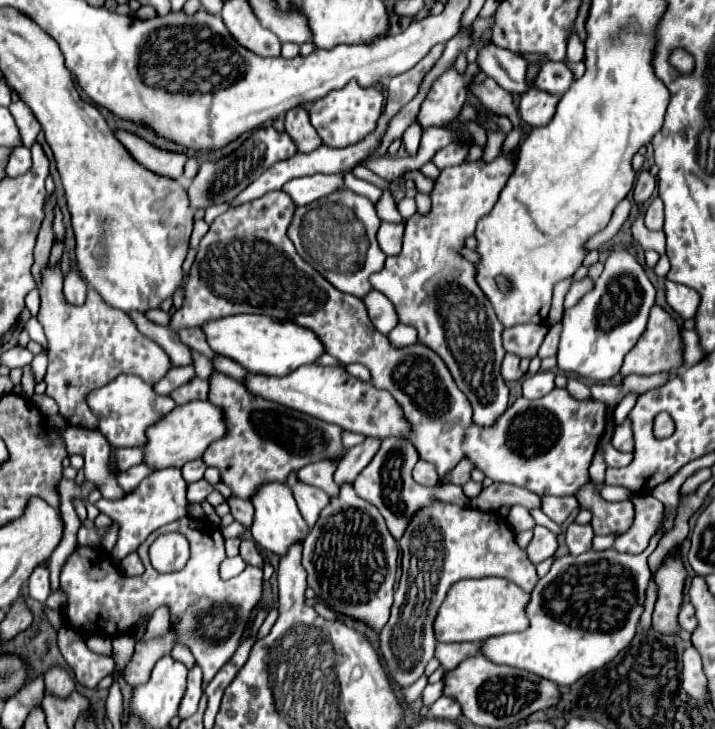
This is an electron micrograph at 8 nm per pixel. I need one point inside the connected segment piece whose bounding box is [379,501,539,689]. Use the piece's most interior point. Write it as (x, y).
(445, 543)

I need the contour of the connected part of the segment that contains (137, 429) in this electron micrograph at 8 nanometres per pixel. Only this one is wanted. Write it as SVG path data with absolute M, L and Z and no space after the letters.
M119 375L109 385L91 391L87 395L87 403L89 403L91 411L97 415L99 431L103 433L103 437L109 441L111 447L145 445L147 427L157 423L163 415L167 415L169 411L175 409L175 401L171 397L157 395L149 383L141 381L141 377L135 377L135 375Z

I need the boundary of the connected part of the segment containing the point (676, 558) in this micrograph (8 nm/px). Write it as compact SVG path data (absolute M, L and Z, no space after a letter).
M675 551L667 563L663 563L655 575L659 587L659 599L653 611L653 627L661 633L679 633L677 613L683 603L683 587L687 579L687 569L683 565L681 553Z

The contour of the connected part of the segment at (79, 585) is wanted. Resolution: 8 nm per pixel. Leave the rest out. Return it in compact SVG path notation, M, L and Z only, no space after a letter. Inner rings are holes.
M183 517L157 531L153 531L137 549L145 567L141 577L125 577L107 559L105 551L91 547L77 547L61 569L61 589L67 593L65 619L77 631L91 631L97 635L117 635L133 629L143 615L151 615L159 605L169 605L171 619L179 625L179 641L187 643L195 661L203 669L203 681L209 683L217 671L233 657L243 639L253 611L261 603L263 571L247 565L241 581L221 581L219 565L223 561L223 537L219 527L207 519ZM163 533L181 533L189 541L191 557L181 571L159 573L149 563L149 547Z

